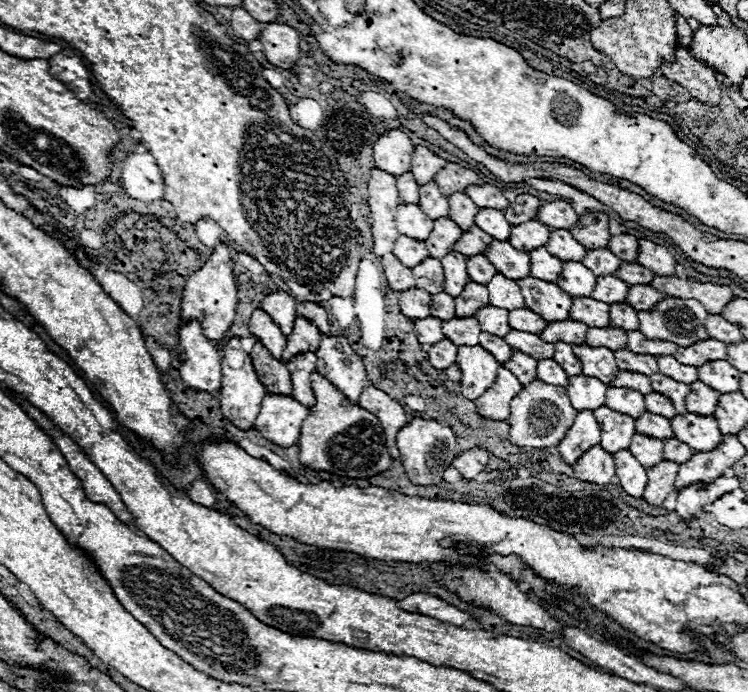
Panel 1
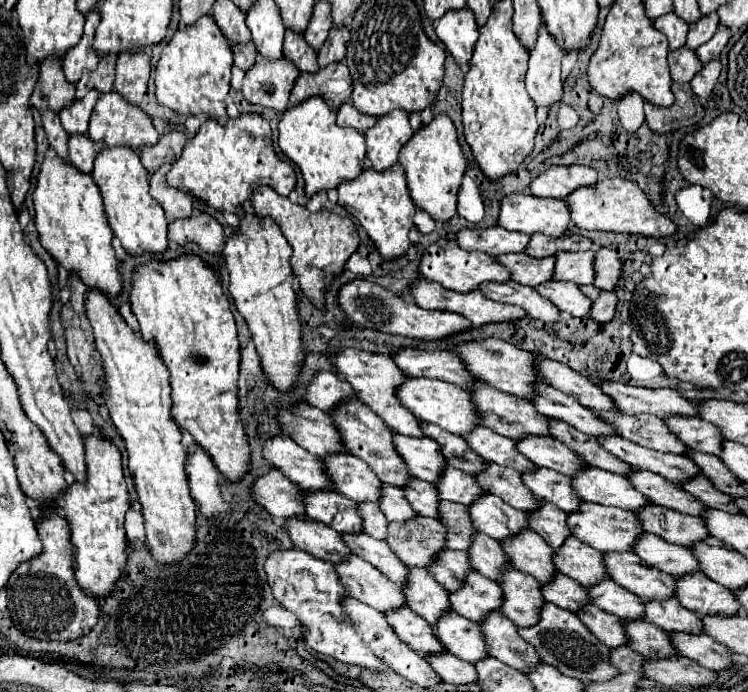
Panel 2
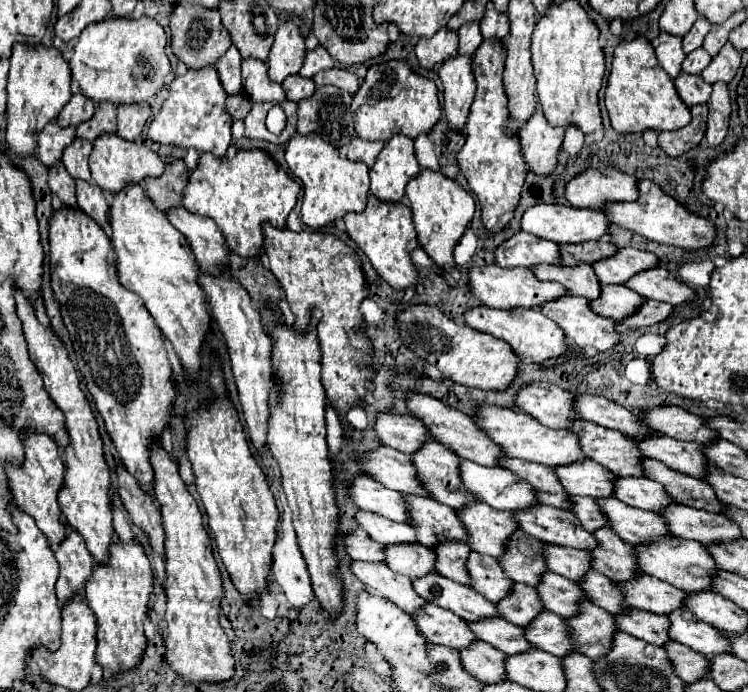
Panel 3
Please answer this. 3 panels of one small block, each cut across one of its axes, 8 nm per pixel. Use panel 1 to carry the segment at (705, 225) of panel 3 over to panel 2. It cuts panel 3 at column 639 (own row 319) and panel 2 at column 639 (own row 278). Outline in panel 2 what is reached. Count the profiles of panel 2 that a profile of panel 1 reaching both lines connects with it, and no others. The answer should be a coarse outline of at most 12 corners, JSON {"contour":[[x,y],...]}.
{"contour":[[606,178],[566,200],[580,230],[672,236],[630,180]]}

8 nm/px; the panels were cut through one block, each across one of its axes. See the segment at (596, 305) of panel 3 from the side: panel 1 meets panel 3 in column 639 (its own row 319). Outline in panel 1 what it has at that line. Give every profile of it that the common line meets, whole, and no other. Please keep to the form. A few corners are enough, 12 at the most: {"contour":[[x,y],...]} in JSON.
{"contour":[[296,316],[282,362],[302,352],[316,352],[320,330]]}

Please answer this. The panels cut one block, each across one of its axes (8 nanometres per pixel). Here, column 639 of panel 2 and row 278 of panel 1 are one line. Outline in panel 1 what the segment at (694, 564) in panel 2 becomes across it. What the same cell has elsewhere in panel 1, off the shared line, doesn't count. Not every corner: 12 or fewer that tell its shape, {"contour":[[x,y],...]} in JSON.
{"contour":[[544,246],[530,252],[530,276],[556,282],[562,262]]}

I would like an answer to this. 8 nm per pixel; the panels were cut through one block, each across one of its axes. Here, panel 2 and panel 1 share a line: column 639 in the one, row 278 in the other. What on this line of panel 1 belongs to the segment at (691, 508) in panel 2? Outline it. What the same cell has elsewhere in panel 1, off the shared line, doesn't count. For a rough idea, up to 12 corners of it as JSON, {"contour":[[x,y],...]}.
{"contour":[[468,256],[470,280],[488,284],[498,272],[486,256]]}

